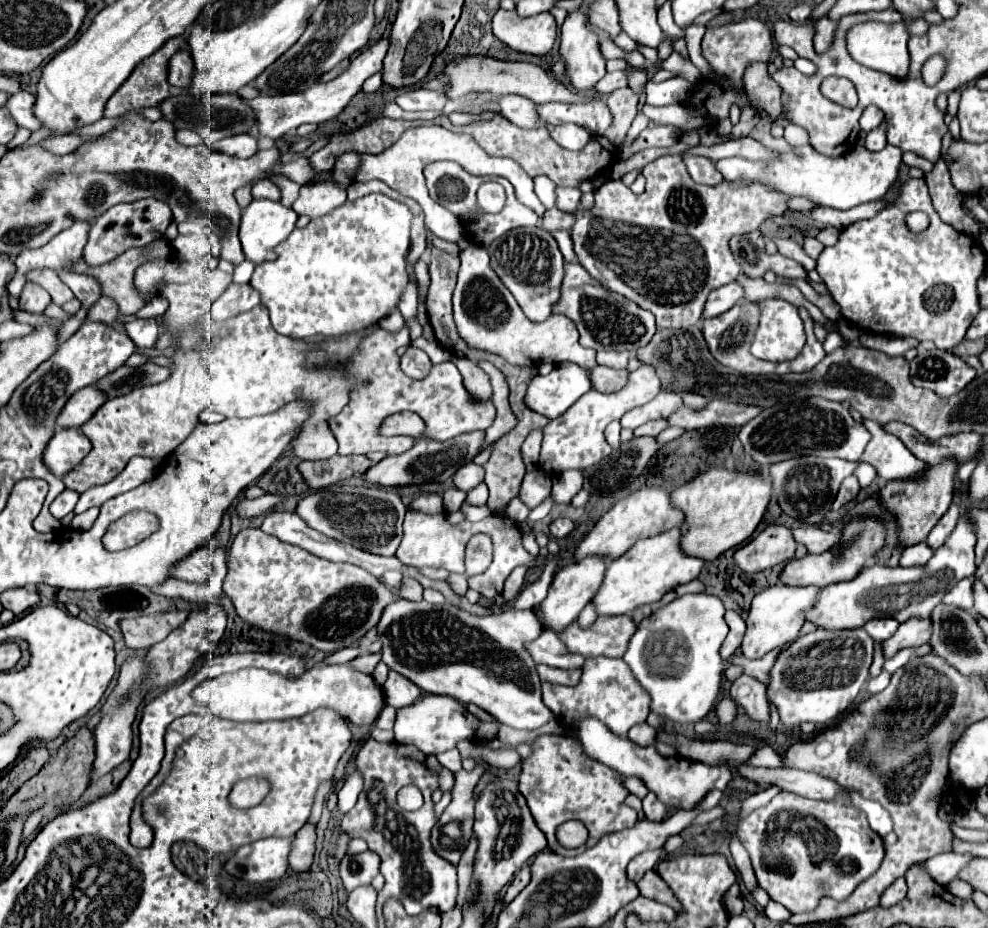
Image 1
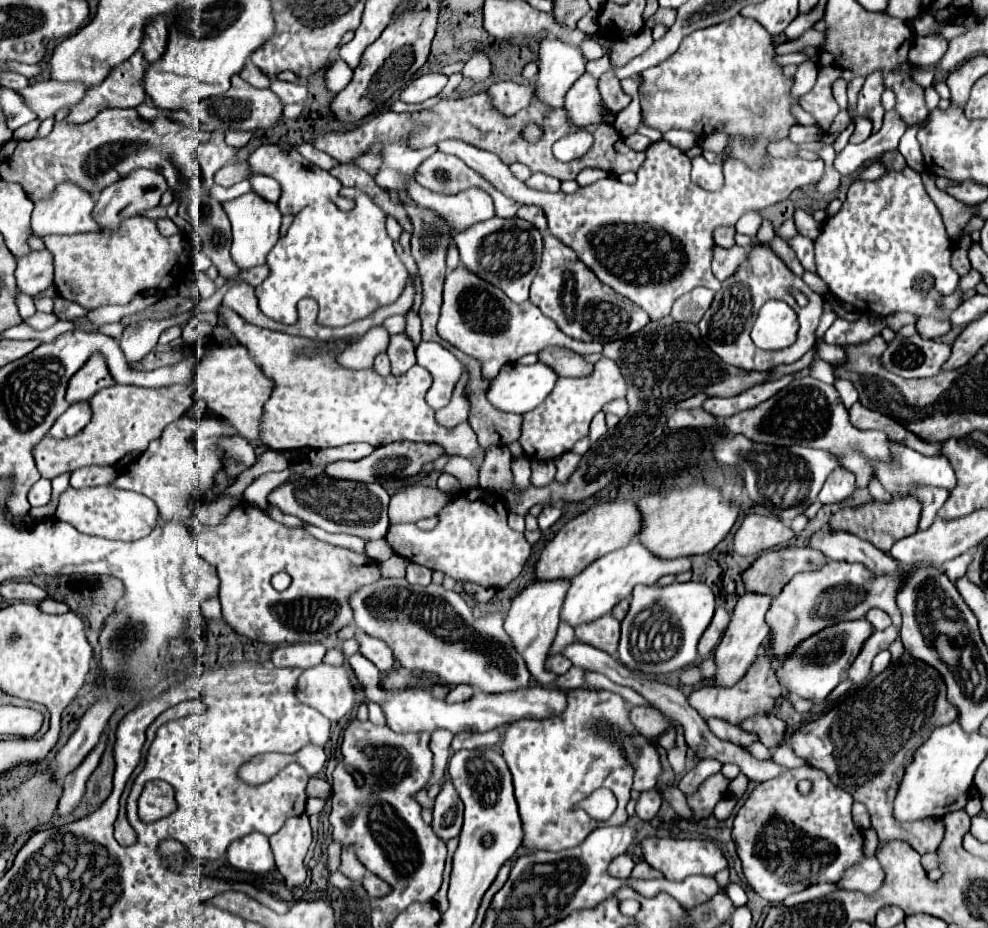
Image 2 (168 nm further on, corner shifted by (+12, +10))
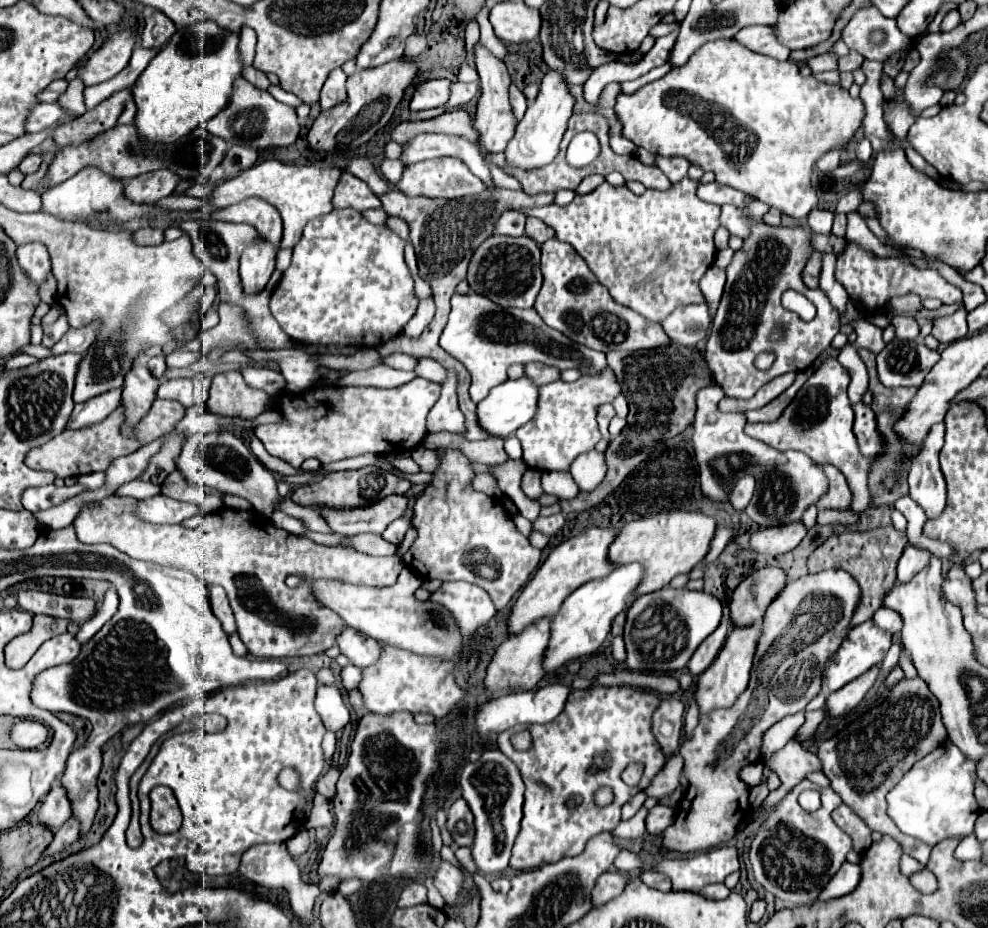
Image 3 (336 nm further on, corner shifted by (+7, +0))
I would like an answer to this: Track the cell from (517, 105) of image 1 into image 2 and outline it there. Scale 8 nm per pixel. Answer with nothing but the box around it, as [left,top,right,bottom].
[463,51,491,85]

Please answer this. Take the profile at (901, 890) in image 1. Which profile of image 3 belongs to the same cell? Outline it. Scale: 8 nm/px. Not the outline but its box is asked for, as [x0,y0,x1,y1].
[820,863,862,901]

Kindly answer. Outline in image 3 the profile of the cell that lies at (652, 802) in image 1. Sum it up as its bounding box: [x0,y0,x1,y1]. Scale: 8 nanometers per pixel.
[646,805,674,835]

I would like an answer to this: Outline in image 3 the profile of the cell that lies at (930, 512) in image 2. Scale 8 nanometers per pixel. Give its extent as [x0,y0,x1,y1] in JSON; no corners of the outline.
[908,423,946,519]

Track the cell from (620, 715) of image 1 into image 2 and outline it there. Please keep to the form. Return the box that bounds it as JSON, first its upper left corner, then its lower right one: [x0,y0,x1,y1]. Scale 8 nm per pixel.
[555,667,585,691]

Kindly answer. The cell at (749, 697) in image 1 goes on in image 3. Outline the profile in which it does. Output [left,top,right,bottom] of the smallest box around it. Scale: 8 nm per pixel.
[754,739,820,817]

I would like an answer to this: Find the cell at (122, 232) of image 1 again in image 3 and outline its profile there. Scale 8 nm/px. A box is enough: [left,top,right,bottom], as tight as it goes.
[124,171,178,205]

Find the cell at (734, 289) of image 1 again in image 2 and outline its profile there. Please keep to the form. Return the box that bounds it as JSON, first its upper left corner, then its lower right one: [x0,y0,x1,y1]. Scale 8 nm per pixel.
[671,287,713,323]

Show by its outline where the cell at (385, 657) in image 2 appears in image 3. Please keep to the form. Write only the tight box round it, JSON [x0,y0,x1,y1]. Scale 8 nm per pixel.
[336,627,382,667]

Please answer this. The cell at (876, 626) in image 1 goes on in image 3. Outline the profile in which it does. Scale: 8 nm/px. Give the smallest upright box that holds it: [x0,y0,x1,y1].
[872,607,902,635]

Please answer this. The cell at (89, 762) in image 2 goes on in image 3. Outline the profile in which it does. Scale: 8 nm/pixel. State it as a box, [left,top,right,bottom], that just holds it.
[48,817,80,853]

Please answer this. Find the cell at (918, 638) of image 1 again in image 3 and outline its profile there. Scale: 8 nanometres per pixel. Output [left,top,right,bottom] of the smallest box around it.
[826,667,878,717]

